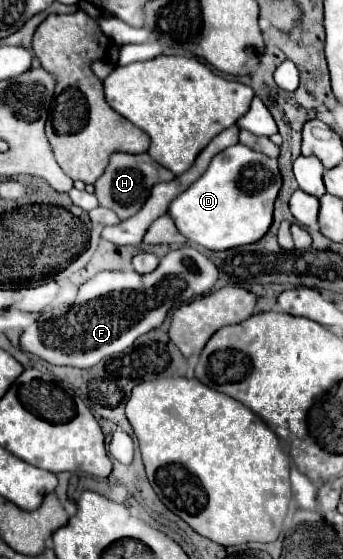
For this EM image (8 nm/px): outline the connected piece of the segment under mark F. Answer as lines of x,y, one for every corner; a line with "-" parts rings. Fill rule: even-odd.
194,247
170,251
162,257
158,269
148,275
136,271
104,271
86,281
74,303
64,305
62,313
42,313
36,323
24,329
20,347
52,365
90,369
100,361
126,355
140,335
162,325
172,307
208,293
216,281
216,265

